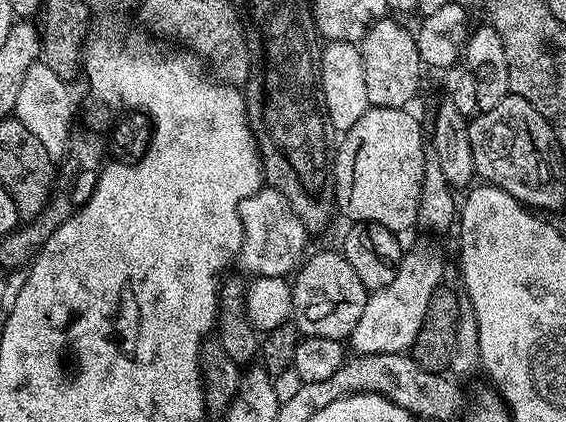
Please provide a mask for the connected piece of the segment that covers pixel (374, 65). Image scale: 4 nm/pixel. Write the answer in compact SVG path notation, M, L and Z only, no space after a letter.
M384 17L378 19L378 21L368 29L365 33L365 37L358 44L361 62L364 66L368 101L370 106L373 107L406 108L408 106L407 102L419 91L419 71L421 72L421 64L419 61L419 54L417 53L415 37L410 30L407 32L395 19L398 18Z

